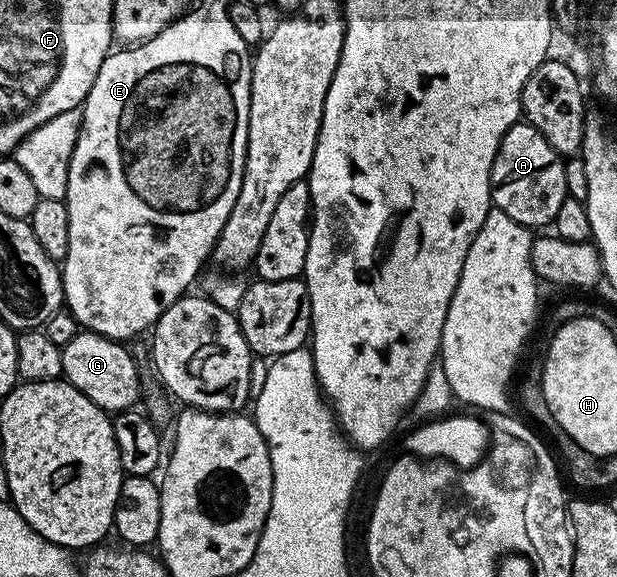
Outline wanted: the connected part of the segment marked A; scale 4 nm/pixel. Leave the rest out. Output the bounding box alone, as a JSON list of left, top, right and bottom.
[489,121,567,228]

